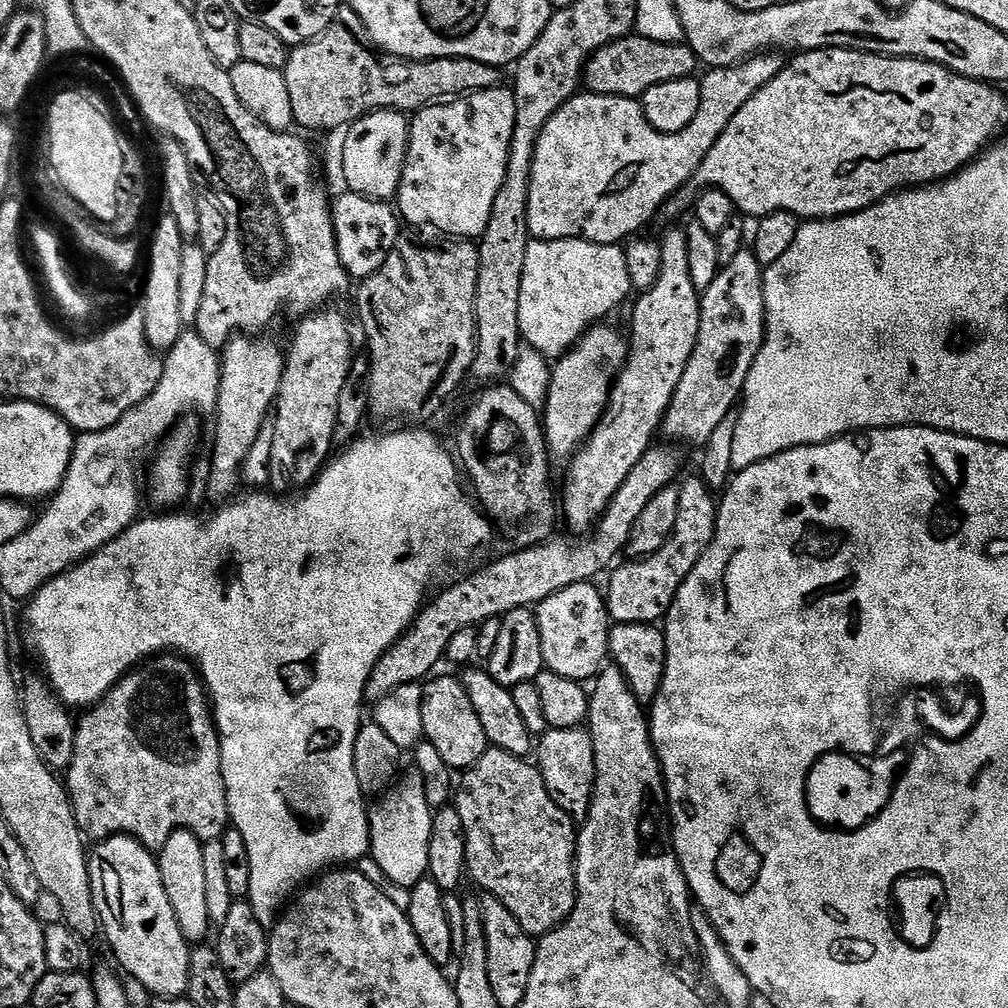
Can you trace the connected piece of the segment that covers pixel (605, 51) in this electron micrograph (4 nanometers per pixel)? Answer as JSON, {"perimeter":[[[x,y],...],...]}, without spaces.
{"perimeter":[[[629,34],[588,57],[586,88],[603,96],[640,98],[661,86],[671,85],[668,84],[671,80],[686,79],[695,68],[698,61],[687,43],[663,44],[639,34]]]}

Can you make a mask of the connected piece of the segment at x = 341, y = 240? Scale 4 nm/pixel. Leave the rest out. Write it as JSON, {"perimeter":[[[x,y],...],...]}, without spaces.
{"perimeter":[[[347,190],[341,192],[337,200],[335,197],[331,201],[332,225],[338,242],[338,258],[353,281],[363,282],[374,273],[380,272],[388,261],[390,253],[396,251],[402,240],[400,237],[402,224],[391,203],[371,200],[357,192]]]}

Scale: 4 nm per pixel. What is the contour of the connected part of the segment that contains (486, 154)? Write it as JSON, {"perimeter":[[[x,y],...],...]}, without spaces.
{"perimeter":[[[504,87],[487,88],[484,92],[470,92],[451,102],[430,104],[411,117],[408,156],[404,159],[400,189],[394,197],[405,225],[437,228],[448,238],[483,236],[494,210],[494,198],[498,198],[498,190],[502,190],[502,182],[506,178],[508,155],[514,138],[516,94],[511,87]]]}

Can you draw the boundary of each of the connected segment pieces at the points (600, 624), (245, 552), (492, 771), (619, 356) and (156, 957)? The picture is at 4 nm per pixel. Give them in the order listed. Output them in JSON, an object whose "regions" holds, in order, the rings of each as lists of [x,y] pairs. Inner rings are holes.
{"regions":[[[[592,582],[566,586],[566,590],[550,594],[550,598],[543,600],[535,609],[536,625],[542,638],[544,667],[547,671],[562,674],[562,678],[588,682],[599,676],[605,667],[610,656],[610,617],[605,593],[601,589],[599,592],[596,586]]],[[[416,426],[416,427],[413,427],[413,428],[412,428],[412,429],[411,429],[411,430],[400,430],[400,431],[404,431],[404,432],[388,432],[388,433],[386,433],[386,434],[385,434],[385,436],[365,436],[365,434],[364,434],[364,435],[361,435],[361,436],[360,436],[360,437],[359,437],[359,438],[356,438],[356,439],[354,439],[354,440],[352,440],[352,442],[351,442],[351,443],[350,443],[350,444],[348,444],[348,445],[347,445],[347,447],[345,447],[345,448],[344,448],[344,449],[343,449],[343,451],[341,451],[341,452],[344,452],[344,453],[342,453],[342,454],[341,454],[341,456],[340,456],[340,457],[338,457],[338,456],[339,456],[339,455],[337,455],[337,456],[336,456],[336,457],[335,457],[335,459],[333,459],[333,460],[332,460],[332,461],[331,461],[331,463],[329,463],[329,464],[328,464],[328,465],[327,465],[327,467],[325,467],[325,469],[324,469],[324,471],[323,471],[323,472],[321,472],[321,474],[320,474],[320,476],[319,476],[319,477],[318,477],[318,478],[317,478],[317,479],[316,479],[316,480],[315,480],[315,482],[314,482],[314,483],[313,483],[313,484],[311,484],[311,485],[310,485],[310,487],[308,487],[308,489],[307,489],[307,490],[306,490],[306,491],[305,491],[305,492],[304,492],[304,493],[303,493],[303,494],[300,494],[300,495],[297,495],[297,496],[296,496],[296,497],[295,497],[295,498],[281,498],[281,497],[280,497],[280,496],[279,496],[279,495],[276,495],[276,494],[273,494],[273,493],[272,493],[272,492],[271,492],[271,491],[268,491],[268,490],[252,490],[252,493],[250,493],[250,494],[249,494],[249,496],[244,496],[244,495],[241,495],[241,496],[240,496],[240,497],[239,497],[239,498],[236,498],[236,499],[233,499],[233,500],[232,500],[232,501],[231,501],[231,502],[228,502],[228,503],[225,503],[225,504],[224,504],[224,505],[223,505],[223,506],[220,506],[220,507],[217,507],[217,508],[220,508],[220,509],[218,509],[218,510],[217,510],[217,512],[216,512],[216,513],[214,513],[214,514],[213,514],[213,516],[204,516],[204,517],[200,517],[200,516],[172,516],[172,515],[176,515],[176,514],[156,514],[156,515],[160,515],[160,516],[152,516],[152,517],[150,517],[150,518],[149,518],[149,520],[144,520],[144,519],[145,519],[145,518],[140,518],[140,519],[137,519],[137,521],[136,521],[136,523],[134,523],[134,524],[132,524],[132,525],[130,525],[130,527],[129,527],[129,528],[128,528],[128,529],[126,529],[126,531],[124,531],[124,533],[122,533],[122,534],[121,534],[121,535],[120,535],[120,536],[119,536],[119,537],[118,537],[118,538],[114,538],[114,539],[113,539],[113,540],[111,540],[111,542],[109,542],[109,544],[108,544],[108,545],[107,545],[107,546],[105,546],[105,547],[104,547],[104,548],[102,548],[102,549],[100,549],[100,551],[98,551],[98,552],[95,552],[95,553],[94,553],[94,555],[93,555],[93,556],[90,556],[90,557],[88,557],[88,559],[86,559],[86,560],[81,560],[81,561],[80,561],[80,563],[79,563],[79,564],[77,564],[77,565],[76,565],[76,567],[74,567],[74,568],[69,568],[69,569],[68,569],[68,571],[67,571],[67,572],[63,572],[63,573],[62,573],[62,575],[61,575],[61,576],[55,576],[55,577],[54,577],[54,578],[53,578],[53,580],[52,580],[52,581],[50,581],[50,582],[49,582],[49,583],[48,583],[48,584],[43,584],[43,586],[42,586],[42,587],[41,587],[41,588],[40,588],[40,589],[38,589],[38,591],[36,591],[36,594],[35,594],[35,596],[33,596],[33,597],[31,597],[31,600],[30,600],[30,603],[29,603],[29,604],[28,604],[28,605],[27,605],[27,607],[28,607],[28,606],[29,606],[29,608],[28,608],[28,628],[29,628],[29,630],[30,630],[30,631],[32,631],[32,640],[33,640],[33,642],[34,642],[34,643],[36,643],[36,648],[37,648],[37,650],[38,650],[38,651],[40,651],[40,660],[41,660],[41,662],[42,662],[42,663],[44,663],[44,672],[45,672],[45,673],[44,673],[44,672],[43,672],[43,675],[44,675],[44,676],[45,676],[45,677],[46,677],[46,679],[47,679],[47,681],[48,681],[48,683],[49,683],[49,684],[51,684],[51,686],[52,686],[52,688],[53,688],[53,690],[54,690],[54,691],[56,691],[56,695],[57,695],[57,696],[59,696],[59,698],[60,698],[60,700],[61,700],[61,702],[62,702],[62,703],[63,703],[63,704],[67,704],[67,705],[68,705],[68,707],[69,707],[69,709],[72,709],[72,710],[77,710],[77,709],[76,709],[76,708],[80,708],[80,709],[79,709],[79,710],[84,710],[84,709],[87,709],[87,708],[88,708],[88,707],[89,707],[89,706],[95,706],[95,705],[97,705],[97,704],[99,704],[99,702],[100,702],[100,700],[101,700],[101,698],[102,698],[102,697],[104,697],[104,696],[105,696],[105,695],[106,695],[106,693],[107,693],[107,692],[108,692],[108,691],[109,691],[109,690],[111,690],[111,689],[112,689],[112,687],[114,687],[114,685],[116,685],[116,684],[117,684],[117,682],[118,682],[118,681],[119,681],[119,680],[121,680],[121,678],[122,678],[122,677],[123,677],[123,676],[127,676],[127,675],[128,675],[128,673],[129,673],[129,672],[131,672],[131,671],[132,671],[132,669],[133,669],[133,668],[135,668],[135,667],[137,667],[137,666],[139,666],[139,665],[141,665],[141,664],[143,664],[143,663],[145,663],[145,661],[147,661],[147,660],[148,660],[148,659],[149,659],[149,658],[152,658],[152,657],[155,657],[155,656],[156,656],[156,655],[157,655],[157,654],[164,654],[164,653],[168,653],[168,654],[179,654],[179,655],[181,655],[181,656],[183,656],[183,657],[185,657],[185,658],[187,658],[187,659],[189,659],[189,660],[191,660],[191,661],[193,661],[193,662],[194,662],[194,664],[195,664],[195,667],[196,667],[196,668],[197,668],[197,669],[198,669],[198,671],[199,671],[199,673],[200,673],[200,675],[201,675],[201,677],[202,677],[202,679],[203,679],[203,682],[204,682],[204,686],[205,686],[205,689],[206,689],[206,691],[207,691],[207,693],[208,693],[208,695],[209,695],[209,697],[210,697],[210,703],[211,703],[211,706],[212,706],[212,715],[213,715],[213,717],[214,717],[214,719],[215,719],[215,722],[216,722],[216,732],[217,732],[217,734],[219,734],[219,736],[220,736],[220,753],[221,753],[221,754],[222,754],[222,762],[223,762],[223,763],[224,763],[224,785],[225,785],[225,786],[226,786],[226,798],[227,798],[227,799],[228,799],[228,814],[229,814],[229,817],[230,817],[230,824],[231,824],[231,827],[234,827],[234,828],[236,828],[236,829],[237,829],[237,830],[238,830],[238,831],[240,831],[240,833],[241,833],[241,834],[242,834],[242,838],[243,838],[243,840],[245,840],[245,841],[246,841],[246,854],[250,854],[250,890],[249,890],[249,891],[248,891],[248,895],[247,895],[247,897],[246,897],[246,899],[247,899],[247,902],[248,902],[248,905],[250,905],[250,906],[251,906],[251,907],[252,907],[252,909],[253,909],[253,910],[254,910],[254,918],[258,918],[258,922],[259,922],[259,923],[260,923],[260,924],[261,924],[261,926],[263,926],[263,928],[264,928],[264,929],[265,929],[265,930],[268,930],[268,929],[271,929],[271,927],[272,927],[272,925],[273,925],[273,924],[275,924],[275,923],[276,923],[276,921],[277,921],[277,919],[278,919],[278,917],[279,917],[279,916],[280,916],[280,915],[281,915],[281,913],[283,913],[283,911],[284,911],[284,909],[285,909],[285,907],[286,907],[286,905],[287,905],[287,904],[288,904],[288,903],[289,903],[289,901],[291,901],[291,900],[292,900],[292,899],[293,899],[293,897],[295,897],[295,896],[296,896],[296,895],[297,895],[297,893],[299,893],[299,892],[300,892],[300,891],[301,891],[301,889],[303,889],[303,888],[304,888],[304,887],[305,887],[305,885],[307,885],[307,884],[308,884],[308,883],[309,883],[309,882],[312,882],[312,881],[315,881],[315,880],[316,880],[316,879],[317,879],[317,877],[319,877],[319,876],[320,876],[320,875],[321,875],[321,874],[324,874],[324,873],[327,873],[327,872],[328,872],[328,871],[329,871],[329,870],[332,870],[332,869],[335,869],[335,868],[336,868],[336,867],[337,867],[337,866],[352,866],[352,865],[355,865],[355,864],[352,864],[352,863],[354,863],[354,862],[355,862],[355,860],[360,860],[360,859],[362,859],[362,858],[363,858],[363,856],[365,856],[365,857],[367,857],[367,856],[368,856],[368,855],[369,855],[369,852],[370,852],[370,849],[371,849],[371,847],[372,847],[372,835],[371,835],[371,834],[370,834],[370,830],[369,830],[369,829],[368,829],[368,814],[369,814],[369,809],[368,809],[368,808],[367,808],[367,807],[366,807],[366,804],[365,804],[365,808],[364,808],[364,803],[366,803],[366,797],[365,797],[365,794],[364,794],[364,792],[363,792],[363,791],[362,791],[362,789],[361,789],[361,788],[360,788],[360,787],[359,787],[359,786],[358,786],[358,774],[357,774],[357,773],[356,773],[356,771],[355,771],[355,770],[354,770],[354,746],[355,746],[355,745],[356,745],[356,739],[357,739],[357,738],[358,738],[358,734],[359,734],[359,733],[360,733],[360,730],[361,730],[361,727],[362,727],[362,719],[361,719],[361,720],[360,720],[360,704],[361,704],[361,705],[363,705],[363,704],[364,704],[364,703],[365,703],[365,698],[364,698],[364,687],[365,687],[365,686],[366,686],[366,682],[367,682],[367,681],[368,681],[368,679],[369,679],[369,678],[370,678],[370,674],[371,674],[371,673],[372,673],[372,671],[373,671],[373,670],[374,670],[374,666],[375,666],[375,665],[376,665],[376,664],[377,664],[377,663],[378,663],[378,662],[379,662],[379,661],[380,661],[380,659],[382,659],[382,657],[384,657],[384,655],[385,655],[385,654],[386,654],[386,650],[390,650],[390,649],[391,649],[391,648],[392,648],[392,646],[393,646],[393,644],[395,644],[395,643],[396,643],[396,641],[397,641],[397,640],[399,640],[399,639],[400,639],[400,637],[401,637],[401,636],[403,636],[403,635],[404,635],[404,633],[405,633],[405,632],[407,632],[407,631],[408,631],[408,629],[409,629],[409,628],[411,628],[411,627],[412,627],[412,624],[413,624],[413,622],[414,622],[414,621],[416,621],[416,617],[417,617],[417,616],[419,616],[419,615],[420,615],[420,613],[421,613],[421,611],[422,611],[422,609],[423,609],[423,608],[424,608],[424,607],[425,607],[425,604],[426,604],[426,599],[425,599],[425,600],[424,600],[424,595],[426,595],[426,594],[427,594],[427,592],[428,592],[428,587],[430,587],[430,586],[431,586],[431,584],[432,584],[432,583],[434,583],[434,582],[435,582],[435,580],[436,580],[436,575],[438,575],[438,574],[439,574],[439,572],[440,572],[440,571],[442,571],[442,570],[443,570],[443,568],[448,568],[448,567],[450,567],[450,566],[451,566],[451,564],[456,564],[456,563],[458,563],[458,562],[459,562],[459,560],[468,560],[468,559],[470,559],[470,558],[471,558],[471,556],[472,556],[472,555],[474,555],[474,554],[475,554],[475,552],[476,552],[476,551],[478,551],[478,550],[479,550],[479,548],[480,548],[480,547],[482,547],[482,546],[483,546],[483,544],[484,544],[484,543],[486,543],[486,542],[487,542],[487,540],[488,540],[488,539],[490,539],[490,538],[491,538],[491,536],[492,536],[492,532],[493,532],[493,533],[494,533],[494,528],[493,528],[493,525],[492,525],[492,524],[491,524],[491,523],[490,523],[490,521],[489,521],[489,519],[488,519],[488,517],[487,517],[487,515],[485,515],[485,513],[484,513],[484,512],[483,512],[483,511],[481,511],[481,509],[480,509],[480,508],[479,508],[479,507],[477,507],[477,505],[476,505],[476,504],[475,504],[475,503],[473,503],[473,501],[472,501],[472,500],[471,500],[471,499],[470,499],[470,496],[469,496],[469,493],[468,493],[468,492],[467,492],[467,491],[466,491],[466,488],[465,488],[465,492],[466,492],[466,493],[464,493],[464,488],[463,488],[463,486],[462,486],[462,485],[460,485],[460,476],[461,476],[461,480],[462,480],[462,472],[461,472],[461,469],[460,469],[460,468],[459,468],[459,467],[458,467],[458,464],[457,464],[457,461],[456,461],[456,460],[455,460],[455,459],[454,459],[454,456],[453,456],[453,453],[452,453],[452,452],[451,452],[451,451],[449,451],[449,452],[450,452],[450,453],[448,453],[448,452],[447,452],[447,450],[446,450],[446,449],[444,449],[444,448],[443,448],[443,446],[442,446],[442,445],[440,445],[440,440],[439,440],[439,438],[438,438],[438,437],[436,437],[436,436],[435,436],[435,434],[434,434],[434,433],[432,433],[432,432],[424,432],[424,431],[428,431],[428,430],[425,430],[425,429],[424,429],[424,428],[423,428],[423,427],[420,427],[420,426]]],[[[489,747],[488,751],[482,754],[479,762],[473,768],[469,768],[463,773],[464,780],[462,776],[454,793],[454,806],[462,818],[462,826],[464,827],[466,872],[470,880],[472,876],[473,882],[478,887],[485,888],[483,891],[487,895],[501,900],[506,906],[506,910],[510,910],[510,914],[514,914],[514,918],[520,923],[524,933],[533,938],[539,938],[566,923],[576,905],[576,837],[578,832],[574,827],[574,821],[558,807],[554,802],[554,798],[550,798],[539,767],[535,763],[527,763],[530,762],[525,757],[515,756],[497,747]]],[[[589,327],[587,332],[563,357],[555,361],[548,401],[542,409],[542,427],[549,453],[567,461],[592,435],[596,423],[608,406],[608,395],[628,361],[629,341],[612,328]]],[[[112,836],[93,848],[88,862],[92,901],[102,936],[108,939],[117,962],[153,997],[185,995],[192,953],[166,898],[159,859],[132,836]]]]}

